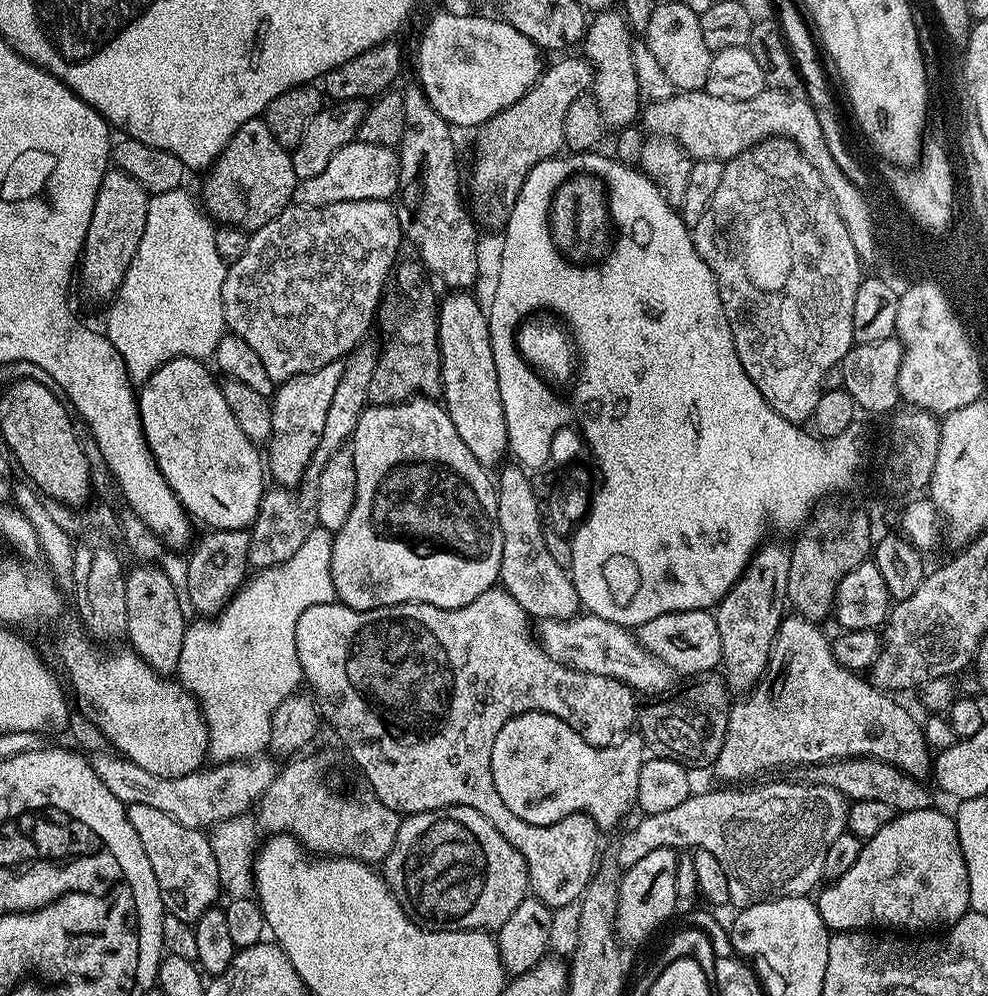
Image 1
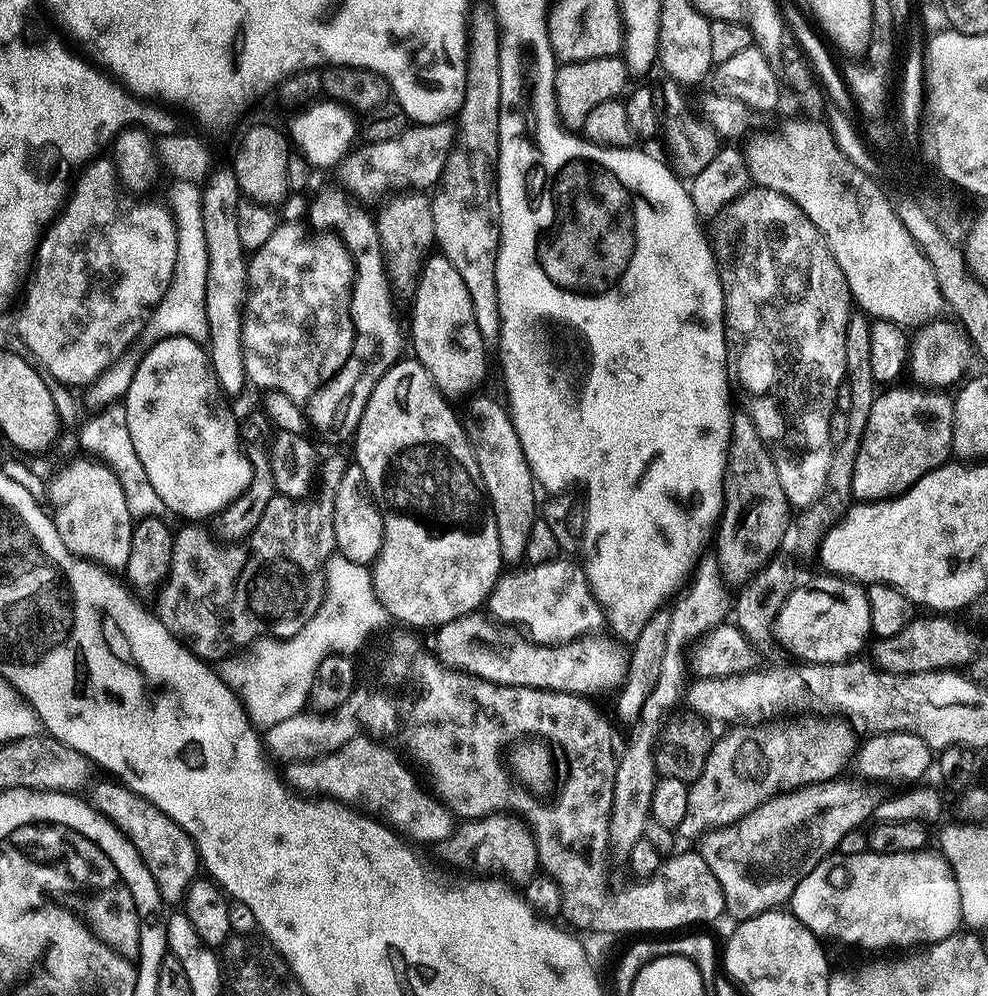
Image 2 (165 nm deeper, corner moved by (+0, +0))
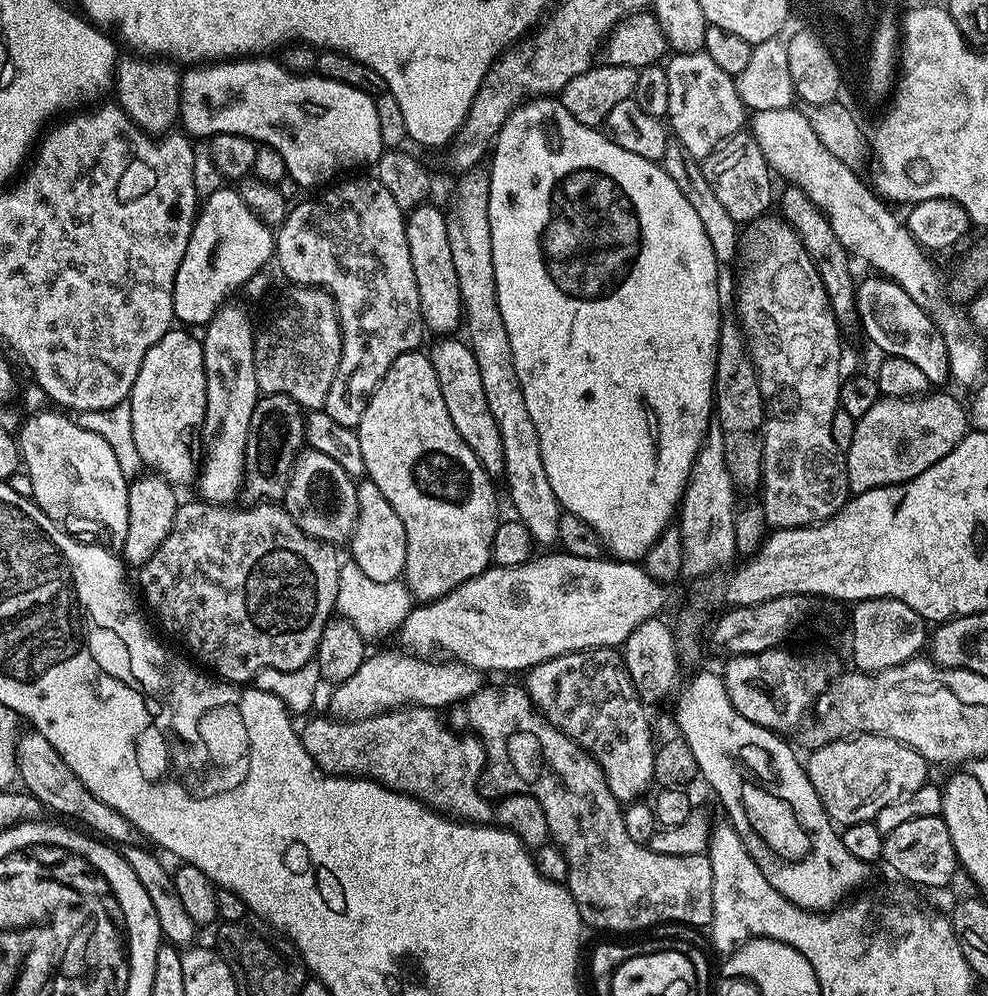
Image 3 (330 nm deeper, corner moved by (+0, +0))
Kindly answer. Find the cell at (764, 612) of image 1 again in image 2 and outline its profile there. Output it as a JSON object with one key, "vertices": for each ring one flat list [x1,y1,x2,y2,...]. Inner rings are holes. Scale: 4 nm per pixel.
{"vertices":[[733,411,728,469,724,471,724,508,714,533,714,559,725,585,743,586,761,572,768,561,781,551,789,523,790,505,770,450,762,442,748,413]]}

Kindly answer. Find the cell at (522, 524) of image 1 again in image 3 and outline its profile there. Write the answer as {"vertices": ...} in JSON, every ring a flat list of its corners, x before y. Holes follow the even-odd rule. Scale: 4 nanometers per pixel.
{"vertices":[[440,338,430,351,430,359,434,366,434,374,438,378,438,386,442,390,442,402,446,402,446,410,450,410,450,422,454,422,454,430,462,434,466,446,474,450,478,462,488,470,489,476,496,478,503,473,504,455,502,454,502,434,498,434,498,422,494,422,494,414,490,414,490,406,486,402,486,390,482,390,482,374,478,374,478,358,474,358,471,347,463,339]]}

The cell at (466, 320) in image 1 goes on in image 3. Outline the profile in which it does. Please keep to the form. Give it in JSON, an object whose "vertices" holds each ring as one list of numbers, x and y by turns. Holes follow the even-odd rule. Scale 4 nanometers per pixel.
{"vertices":[[425,202,411,209,404,221,406,226,406,246,410,246,410,263,414,266,414,278,418,282,418,302,422,302,424,327,429,333,452,334,462,324,462,305,458,290,458,270,454,270,454,254,450,254,450,234,445,209,435,208,432,202]]}

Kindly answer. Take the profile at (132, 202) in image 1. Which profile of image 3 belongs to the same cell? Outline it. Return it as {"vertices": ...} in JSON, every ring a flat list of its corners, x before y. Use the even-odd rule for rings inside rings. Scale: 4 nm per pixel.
{"vertices":[[139,54,119,57,114,77,115,99,121,110,148,135,161,137,173,131,180,119,181,69,171,59,149,58]]}

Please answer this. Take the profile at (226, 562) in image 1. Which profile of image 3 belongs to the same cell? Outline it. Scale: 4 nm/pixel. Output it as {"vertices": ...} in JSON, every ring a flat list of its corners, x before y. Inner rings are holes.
{"vertices":[[286,394,261,395,250,417,250,434,246,438,243,499,260,502,265,498,282,498,286,494,288,475,305,447,305,409]]}

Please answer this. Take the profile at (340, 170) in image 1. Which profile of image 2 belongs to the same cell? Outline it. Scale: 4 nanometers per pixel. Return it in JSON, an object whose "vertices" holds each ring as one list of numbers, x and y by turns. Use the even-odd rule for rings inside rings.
{"vertices":[[445,122,412,124,405,128,402,134,398,134,398,138,390,138,377,144,361,143,361,148,353,147,339,163,339,187,348,196,360,202,376,200,384,195,387,197,389,194,400,194,408,189,435,189,440,183,446,158,452,152,452,145,455,142,456,128,451,123]]}

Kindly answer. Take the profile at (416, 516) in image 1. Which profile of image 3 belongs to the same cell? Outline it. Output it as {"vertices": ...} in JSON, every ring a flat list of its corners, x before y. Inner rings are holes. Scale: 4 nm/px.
{"vertices":[[417,350,402,354,394,362,394,366,390,366,390,370,386,370,386,378,382,378,378,390,374,390,374,394,366,406,366,414,362,414,362,422,356,429,356,433,362,442,362,458,366,461,367,479,372,480,374,486,378,486,378,490,382,490,382,494,386,494,386,502,390,502,390,506,394,506,394,510,398,510,398,518,402,518,402,526,406,526,406,566,402,577,403,583,408,585,408,591,417,601,427,602,450,594,450,590,462,586,470,578,482,574,485,568,489,567,498,517,496,518,496,492,492,489,493,477,489,476,488,470,482,466,482,462,478,462,474,450,470,450,470,446,466,446,462,434,458,434,458,430,454,430,454,422,450,422,450,410,446,410,446,402,442,402,442,390,438,386,434,366,431,359,425,353,423,356,422,353,423,351]]}

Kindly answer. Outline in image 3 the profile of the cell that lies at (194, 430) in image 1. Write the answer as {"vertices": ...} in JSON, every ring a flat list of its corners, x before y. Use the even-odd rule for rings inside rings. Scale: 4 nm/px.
{"vertices":[[169,330,161,340,154,342,142,358,138,378,134,378,132,395,127,401,130,404,131,421,133,422,134,443,141,462,159,476,165,476,174,486,188,484,197,479,202,463,202,429,206,414,206,370,204,369,204,346,199,339,191,336,191,331]]}

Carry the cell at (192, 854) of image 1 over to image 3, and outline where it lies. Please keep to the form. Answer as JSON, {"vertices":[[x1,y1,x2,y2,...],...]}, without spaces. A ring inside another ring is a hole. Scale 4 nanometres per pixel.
{"vertices":[[28,730,25,736,23,733,17,739,16,770,19,783,24,783,21,785,30,795,38,798,40,805,47,811,49,808,50,811,57,812,57,814,52,813,57,817,79,822,89,833,95,834,105,841,115,842,120,846,129,843,128,835,133,835,134,829,128,823,127,818,118,810,106,806,106,802,94,798,94,794,90,794,90,790,86,790,86,786,82,786,82,782,74,774,74,770,70,770,70,766,66,766,66,762,58,754,58,750,54,750,54,746,50,746,50,742,46,742,46,738,42,738,40,732]]}

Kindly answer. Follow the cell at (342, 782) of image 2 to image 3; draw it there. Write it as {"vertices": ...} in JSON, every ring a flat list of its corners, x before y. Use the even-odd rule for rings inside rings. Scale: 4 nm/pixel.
{"vertices":[[415,706,396,707,361,720,339,720,324,714,313,715,313,720,302,728,300,741,324,772,331,772,334,776,367,776,395,792,421,800,423,804,436,812,443,812,445,816,470,824,489,823,494,816,494,804,482,791,482,777,488,762,488,752,479,736,459,736,458,733,451,732,440,721,440,715,439,711]]}

